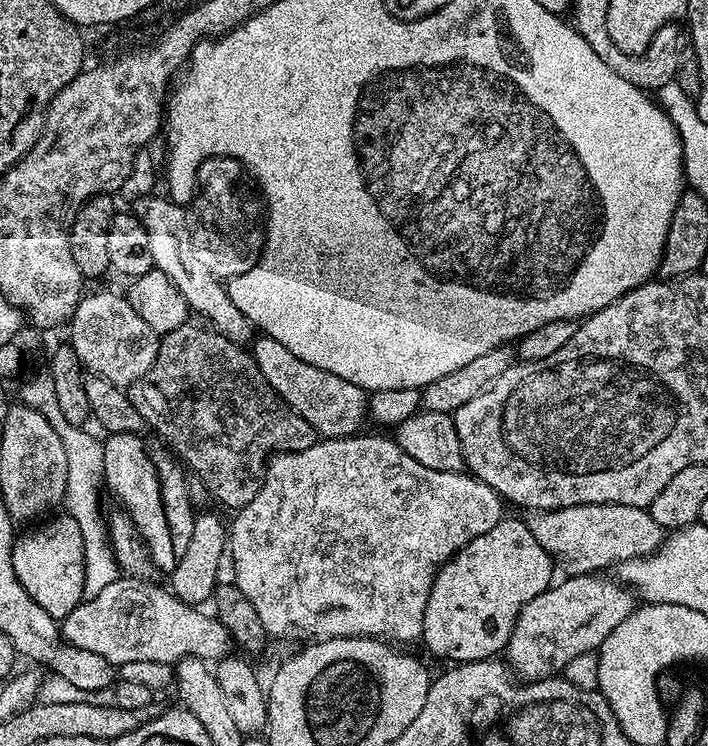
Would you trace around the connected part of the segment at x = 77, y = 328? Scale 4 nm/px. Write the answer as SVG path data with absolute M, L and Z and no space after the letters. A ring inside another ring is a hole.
M96 292L85 295L77 306L75 314L70 321L72 337L70 343L73 350L78 354L80 363L93 376L101 376L119 386L130 386L138 378L142 378L154 366L154 358L160 349L160 336L146 322L142 322L142 317L134 311L134 306L120 293L116 292Z

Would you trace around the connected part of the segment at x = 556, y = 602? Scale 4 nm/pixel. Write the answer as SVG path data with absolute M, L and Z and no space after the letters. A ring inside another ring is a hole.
M593 574L591 576L568 576L564 581L553 583L552 587L546 589L542 594L530 598L523 610L518 614L514 622L514 630L510 634L510 642L506 649L506 663L513 673L521 681L531 682L534 680L548 680L552 676L560 676L564 667L578 654L596 652L610 633L638 606L637 597L631 588L621 586L615 579L604 574Z

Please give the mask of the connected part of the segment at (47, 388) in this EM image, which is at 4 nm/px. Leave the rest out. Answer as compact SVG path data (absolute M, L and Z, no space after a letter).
M46 370L36 372L24 385L20 388L19 403L30 406L34 410L38 410L50 422L50 426L54 426L54 430L58 434L58 438L62 438L62 446L66 446L66 494L64 495L63 507L66 509L67 515L74 518L74 522L78 522L78 530L82 530L82 546L84 547L84 595L85 597L97 596L102 594L102 590L106 590L106 586L110 586L110 582L121 579L122 573L118 562L114 558L114 550L112 544L108 541L108 525L106 523L106 512L100 509L100 488L105 487L104 483L104 445L98 439L95 440L90 433L84 432L83 427L66 422L62 410L58 410L58 393L54 390L54 378Z

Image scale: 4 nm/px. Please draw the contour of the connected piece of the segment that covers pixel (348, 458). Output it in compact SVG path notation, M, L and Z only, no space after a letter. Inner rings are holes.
M364 435L320 438L314 446L310 446L310 450L275 453L264 469L264 484L258 494L254 494L254 502L239 509L233 515L236 517L230 520L230 556L232 552L232 572L236 575L234 583L238 590L242 590L242 594L246 594L246 598L250 598L250 606L254 606L258 618L262 618L262 626L269 637L292 636L297 632L313 641L343 636L383 638L388 642L419 641L424 635L422 618L426 614L426 598L430 598L430 586L434 586L436 571L450 556L462 550L462 546L478 538L478 534L494 530L494 526L498 526L502 519L502 497L486 482L464 472L430 470L430 466L414 462L414 458L410 458L410 454L406 454L406 450L402 450L395 439Z

